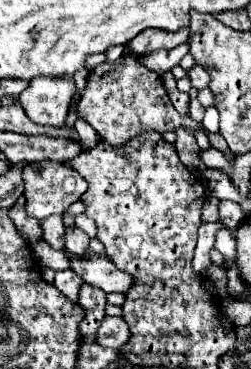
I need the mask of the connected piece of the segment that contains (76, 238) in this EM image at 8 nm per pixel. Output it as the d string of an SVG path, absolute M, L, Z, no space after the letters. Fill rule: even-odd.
M68 226L68 228L66 228L66 234L64 234L64 242L66 242L64 246L66 246L70 252L82 256L82 254L88 250L88 242L90 242L90 238L88 238L88 234L82 232L80 228L76 228L76 226Z

